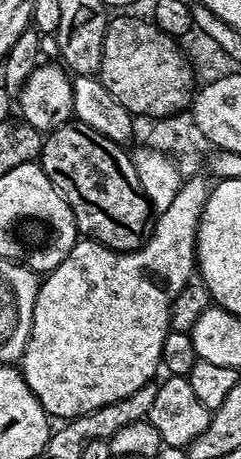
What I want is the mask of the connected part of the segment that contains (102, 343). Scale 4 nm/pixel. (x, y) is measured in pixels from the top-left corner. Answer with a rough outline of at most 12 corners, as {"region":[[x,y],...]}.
{"region":[[211,185],[137,252],[82,238],[38,285],[20,371],[51,418],[160,372]]}

